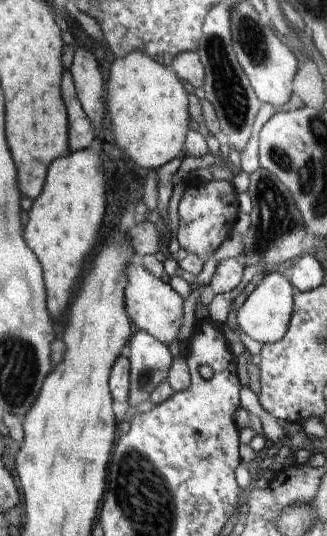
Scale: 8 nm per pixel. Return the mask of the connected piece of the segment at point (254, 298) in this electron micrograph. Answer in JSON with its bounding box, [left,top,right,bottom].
[237,270,296,343]

